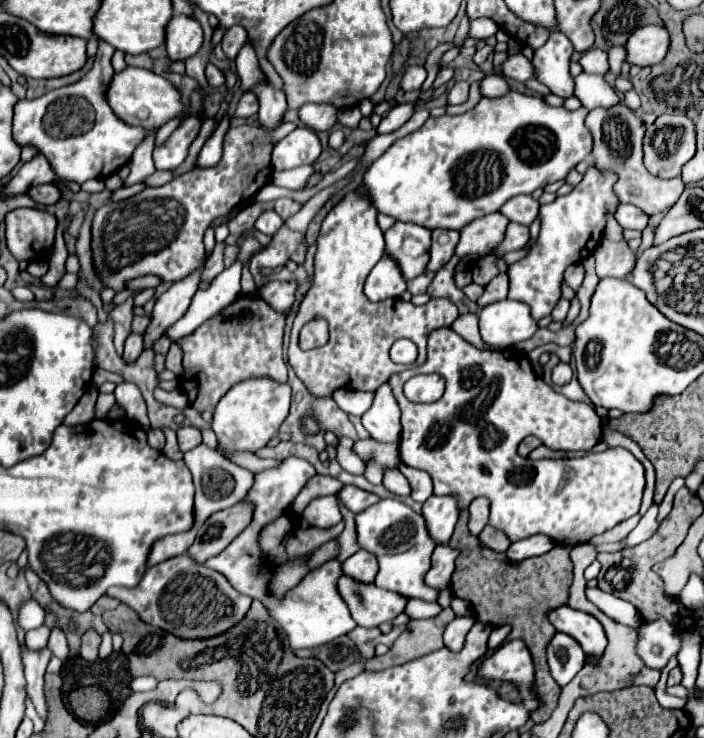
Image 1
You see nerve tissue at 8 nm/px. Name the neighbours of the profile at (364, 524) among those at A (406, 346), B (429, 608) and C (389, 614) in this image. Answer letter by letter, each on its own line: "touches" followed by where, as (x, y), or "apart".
A: apart
B: touches (422, 599)
C: touches (390, 591)

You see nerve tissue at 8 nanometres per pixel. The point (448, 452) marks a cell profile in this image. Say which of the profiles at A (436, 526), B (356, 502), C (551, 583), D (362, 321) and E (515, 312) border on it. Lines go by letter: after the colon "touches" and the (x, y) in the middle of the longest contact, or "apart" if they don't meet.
A: touches (450, 496)
B: apart
C: touches (563, 545)
D: touches (427, 352)
E: touches (504, 348)

